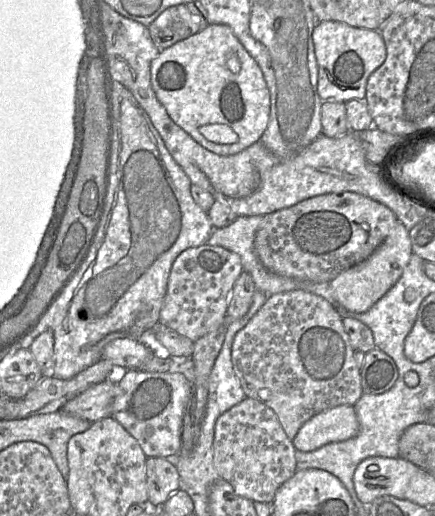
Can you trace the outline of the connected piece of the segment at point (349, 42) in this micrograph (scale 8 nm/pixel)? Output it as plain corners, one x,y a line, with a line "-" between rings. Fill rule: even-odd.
318,21
312,37
318,65
318,94
322,102
346,103
352,99
364,99
369,75
383,64
387,56
385,42
380,31
354,27
341,21

